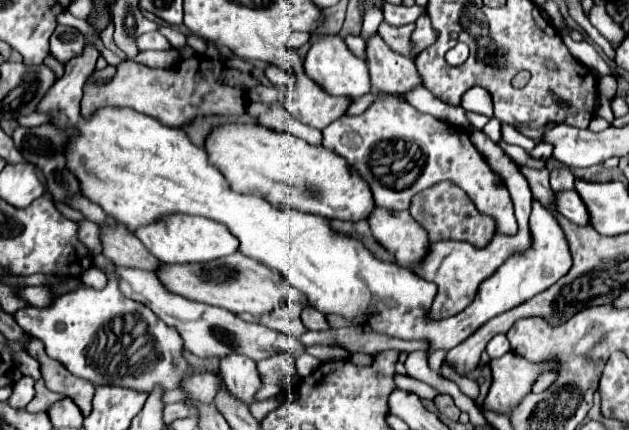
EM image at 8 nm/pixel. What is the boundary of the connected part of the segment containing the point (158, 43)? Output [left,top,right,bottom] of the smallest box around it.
[135,32,173,52]

